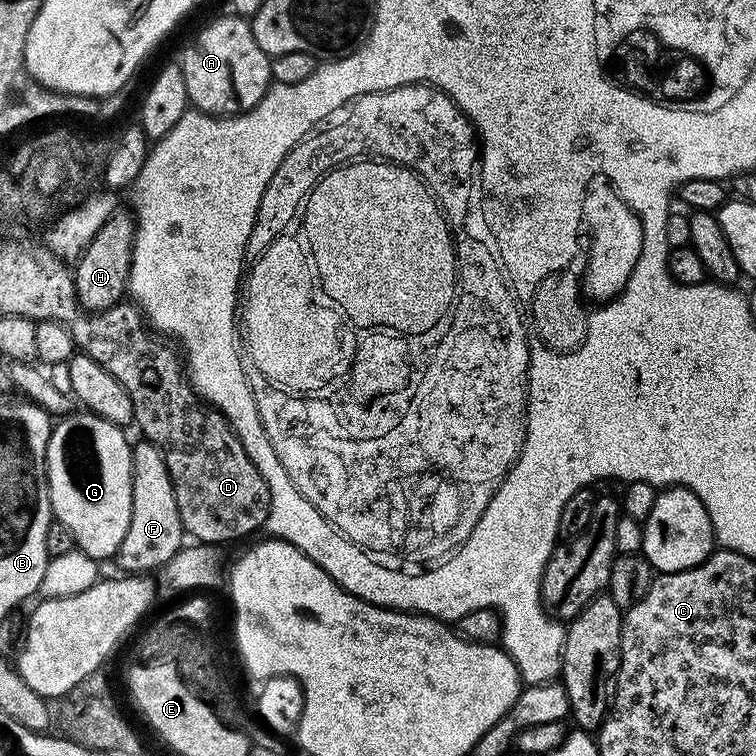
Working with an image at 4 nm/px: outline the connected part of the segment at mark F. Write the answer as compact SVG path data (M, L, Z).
M143 438L132 444L132 514L130 516L130 530L122 540L118 553L118 561L125 573L148 574L151 568L159 569L174 558L186 540L186 533L182 526L182 518L178 514L178 498L174 498L174 482L166 464L164 452Z

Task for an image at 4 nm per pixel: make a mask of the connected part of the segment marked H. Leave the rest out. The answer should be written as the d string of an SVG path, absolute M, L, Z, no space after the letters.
M124 212L109 215L104 225L96 231L88 247L80 253L74 264L76 301L85 313L105 312L125 299L128 291L128 275L132 269L132 241L136 224L131 215Z

